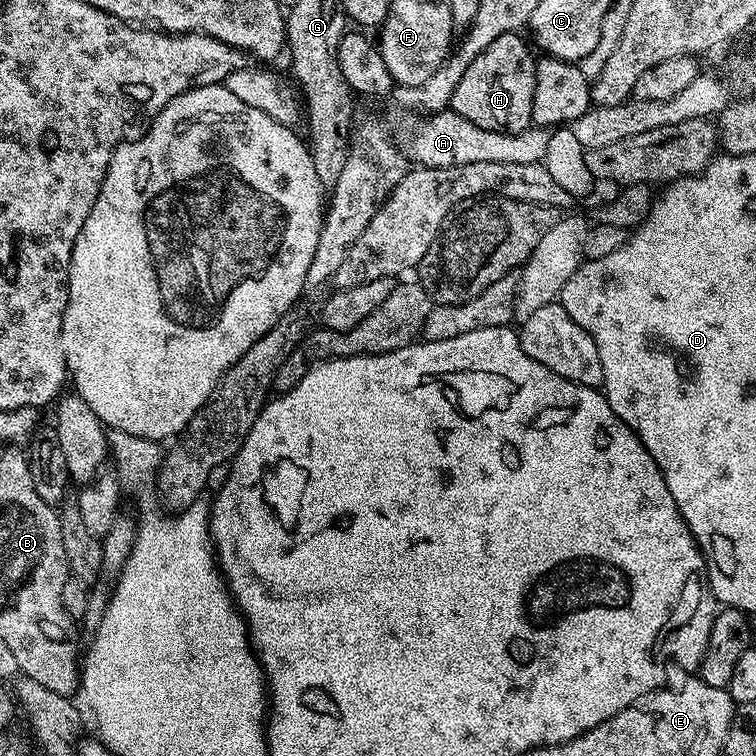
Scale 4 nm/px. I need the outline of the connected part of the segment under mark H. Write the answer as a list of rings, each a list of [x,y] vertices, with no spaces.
[[[514,32],[502,34],[474,58],[456,85],[450,103],[451,111],[482,130],[521,132],[530,127],[536,89],[536,60],[530,44],[528,49],[522,37]]]

